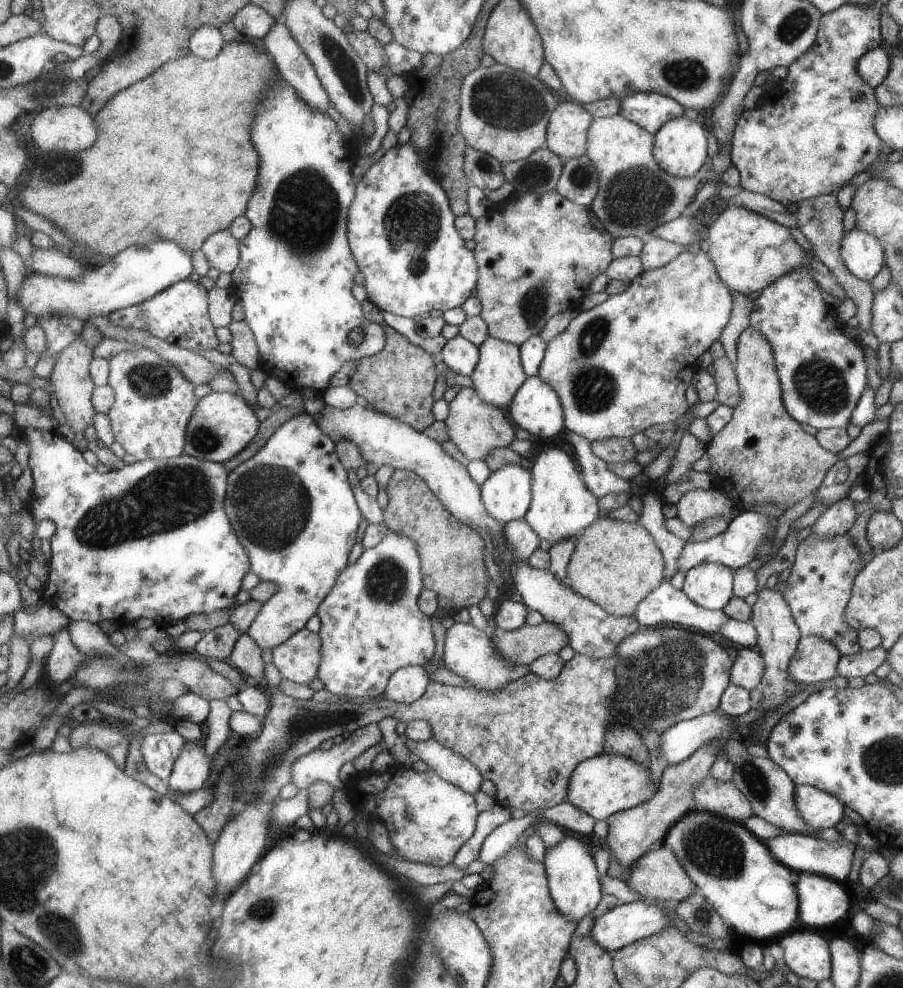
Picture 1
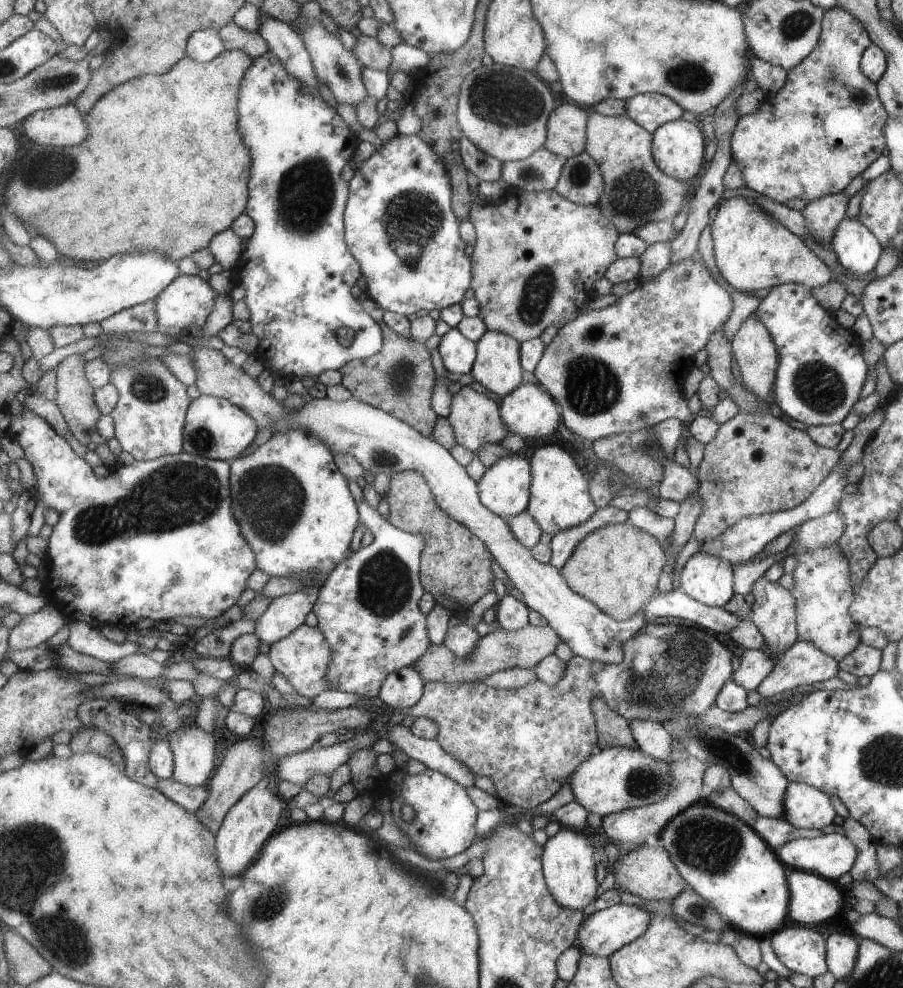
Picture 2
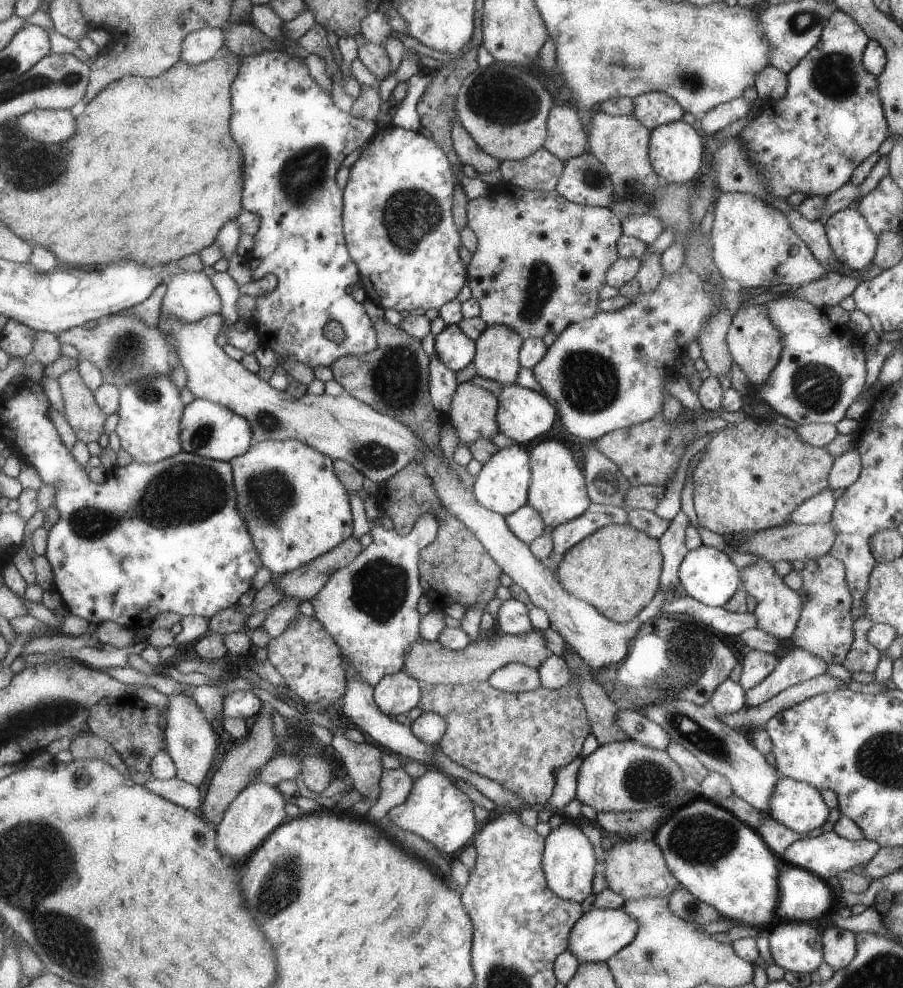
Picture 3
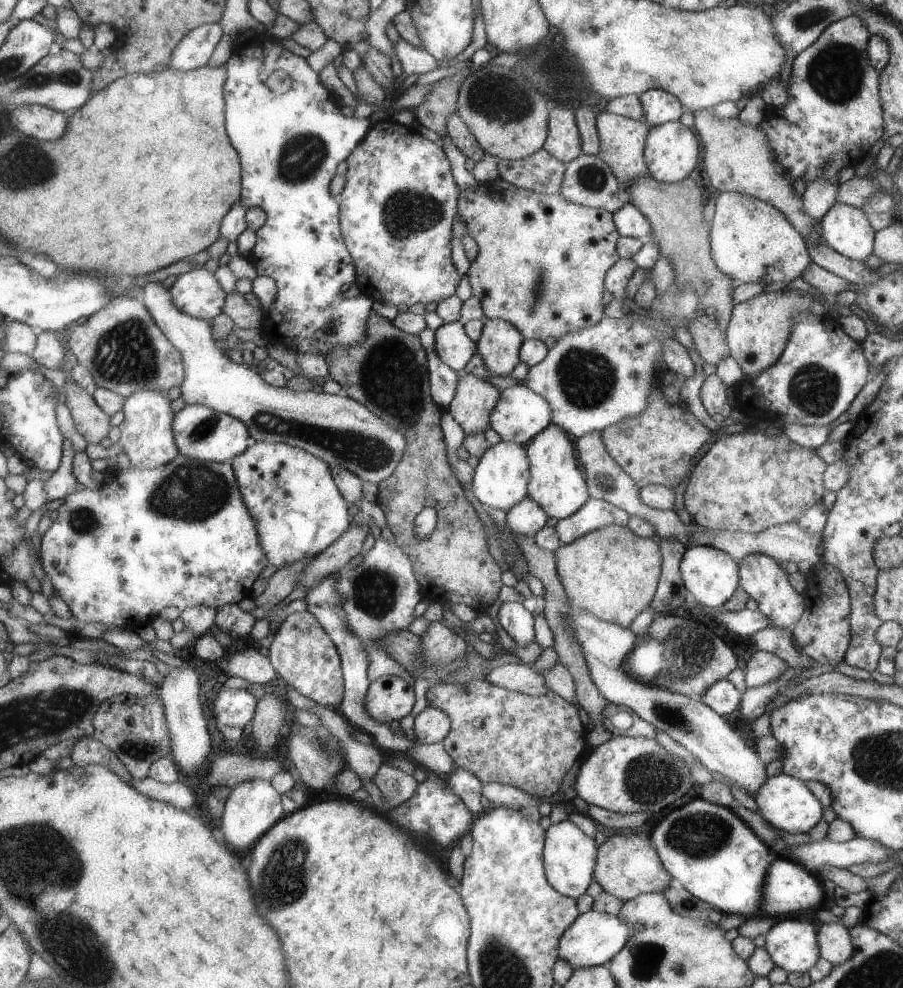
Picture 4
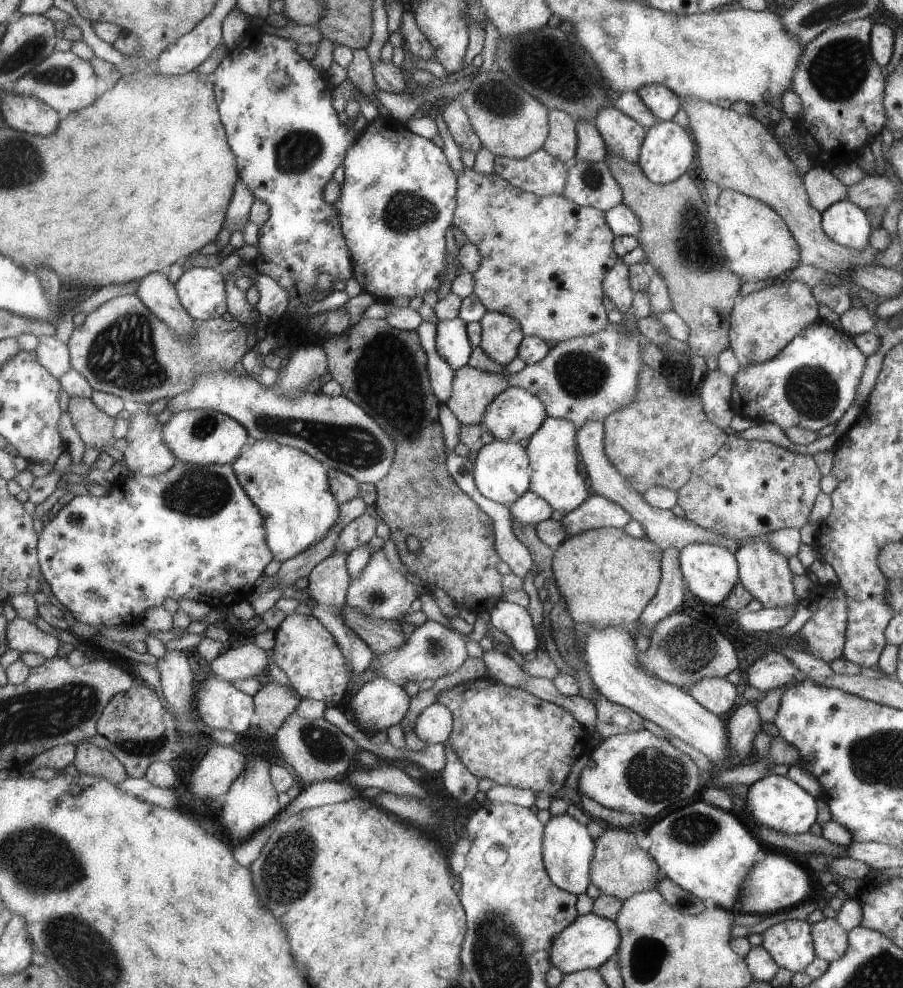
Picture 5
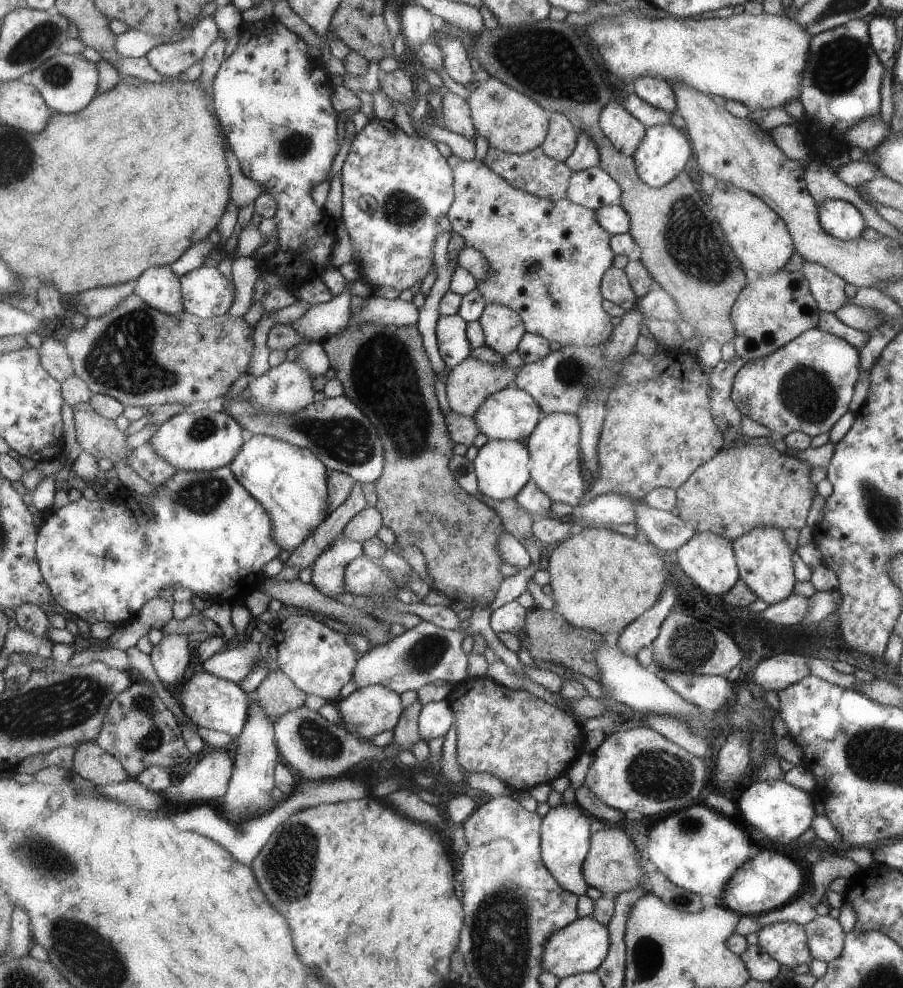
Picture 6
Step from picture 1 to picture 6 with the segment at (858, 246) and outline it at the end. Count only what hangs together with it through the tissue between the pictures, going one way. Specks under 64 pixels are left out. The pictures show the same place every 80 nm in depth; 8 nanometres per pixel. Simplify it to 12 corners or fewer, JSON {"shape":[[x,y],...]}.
{"shape":[[821,201],[817,214],[837,240],[859,239],[866,227],[847,201]]}

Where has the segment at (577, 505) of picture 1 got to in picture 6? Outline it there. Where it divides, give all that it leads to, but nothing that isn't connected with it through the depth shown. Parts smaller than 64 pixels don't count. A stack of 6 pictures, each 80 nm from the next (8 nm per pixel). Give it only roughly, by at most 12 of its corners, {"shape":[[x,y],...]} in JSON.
{"shape":[[547,413],[528,438],[532,479],[555,502],[584,496],[579,423]]}

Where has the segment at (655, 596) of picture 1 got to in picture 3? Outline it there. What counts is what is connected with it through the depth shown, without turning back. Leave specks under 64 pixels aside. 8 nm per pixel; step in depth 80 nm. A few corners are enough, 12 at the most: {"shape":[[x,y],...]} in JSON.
{"shape":[[688,595],[661,605],[659,613],[689,614],[723,634],[756,626],[753,613],[710,607]]}

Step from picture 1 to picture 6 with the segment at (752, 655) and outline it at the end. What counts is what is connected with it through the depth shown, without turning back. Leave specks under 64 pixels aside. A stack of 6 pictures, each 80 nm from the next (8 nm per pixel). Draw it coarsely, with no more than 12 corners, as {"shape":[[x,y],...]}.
{"shape":[[807,657],[759,661],[750,680],[778,691],[809,674]]}

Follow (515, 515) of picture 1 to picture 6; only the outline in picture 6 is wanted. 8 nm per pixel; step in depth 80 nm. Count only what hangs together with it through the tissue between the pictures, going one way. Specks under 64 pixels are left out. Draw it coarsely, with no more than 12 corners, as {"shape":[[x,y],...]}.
{"shape":[[491,439],[475,458],[480,492],[516,497],[532,478],[530,450]]}

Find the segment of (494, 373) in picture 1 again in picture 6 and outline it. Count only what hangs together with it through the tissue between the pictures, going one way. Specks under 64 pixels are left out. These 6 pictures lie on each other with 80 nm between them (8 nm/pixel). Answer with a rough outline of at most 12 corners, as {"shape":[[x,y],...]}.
{"shape":[[488,302],[486,345],[503,357],[528,333],[520,312]]}

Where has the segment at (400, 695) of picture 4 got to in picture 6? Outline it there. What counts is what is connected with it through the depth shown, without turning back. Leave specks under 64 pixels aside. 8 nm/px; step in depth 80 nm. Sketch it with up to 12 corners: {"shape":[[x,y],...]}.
{"shape":[[356,688],[335,709],[366,741],[401,725],[400,694]]}

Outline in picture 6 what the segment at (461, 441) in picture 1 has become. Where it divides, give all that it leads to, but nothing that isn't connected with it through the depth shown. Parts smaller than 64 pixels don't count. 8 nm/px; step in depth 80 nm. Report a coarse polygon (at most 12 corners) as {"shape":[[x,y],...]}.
{"shape":[[468,356],[451,370],[452,410],[474,418],[517,369]]}

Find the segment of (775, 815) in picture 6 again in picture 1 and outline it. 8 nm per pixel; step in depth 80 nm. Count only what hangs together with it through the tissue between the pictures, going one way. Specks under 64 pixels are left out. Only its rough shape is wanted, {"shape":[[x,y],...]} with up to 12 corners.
{"shape":[[796,785],[793,800],[808,827],[829,828],[843,806],[832,793]]}

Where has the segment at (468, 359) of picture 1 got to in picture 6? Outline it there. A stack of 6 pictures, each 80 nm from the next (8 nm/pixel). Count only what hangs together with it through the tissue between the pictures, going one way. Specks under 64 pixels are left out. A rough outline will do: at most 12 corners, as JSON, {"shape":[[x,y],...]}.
{"shape":[[440,315],[441,356],[454,369],[471,356],[468,322]]}

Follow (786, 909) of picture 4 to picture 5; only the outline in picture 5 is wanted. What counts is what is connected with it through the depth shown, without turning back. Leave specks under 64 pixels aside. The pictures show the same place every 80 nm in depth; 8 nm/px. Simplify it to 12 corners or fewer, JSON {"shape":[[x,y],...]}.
{"shape":[[767,854],[740,886],[741,914],[767,916],[811,898],[805,870]]}

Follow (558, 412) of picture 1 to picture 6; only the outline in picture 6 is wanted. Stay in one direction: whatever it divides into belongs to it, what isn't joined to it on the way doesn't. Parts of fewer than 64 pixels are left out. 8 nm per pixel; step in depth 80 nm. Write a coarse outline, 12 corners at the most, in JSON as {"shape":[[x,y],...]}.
{"shape":[[526,390],[492,394],[476,412],[490,439],[529,438],[544,418]]}

